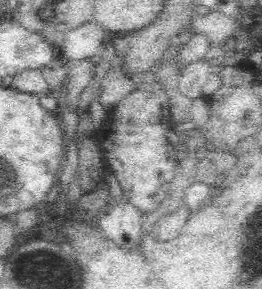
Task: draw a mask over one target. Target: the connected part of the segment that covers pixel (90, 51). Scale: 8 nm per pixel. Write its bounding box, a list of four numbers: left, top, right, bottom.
[59,22,108,61]

